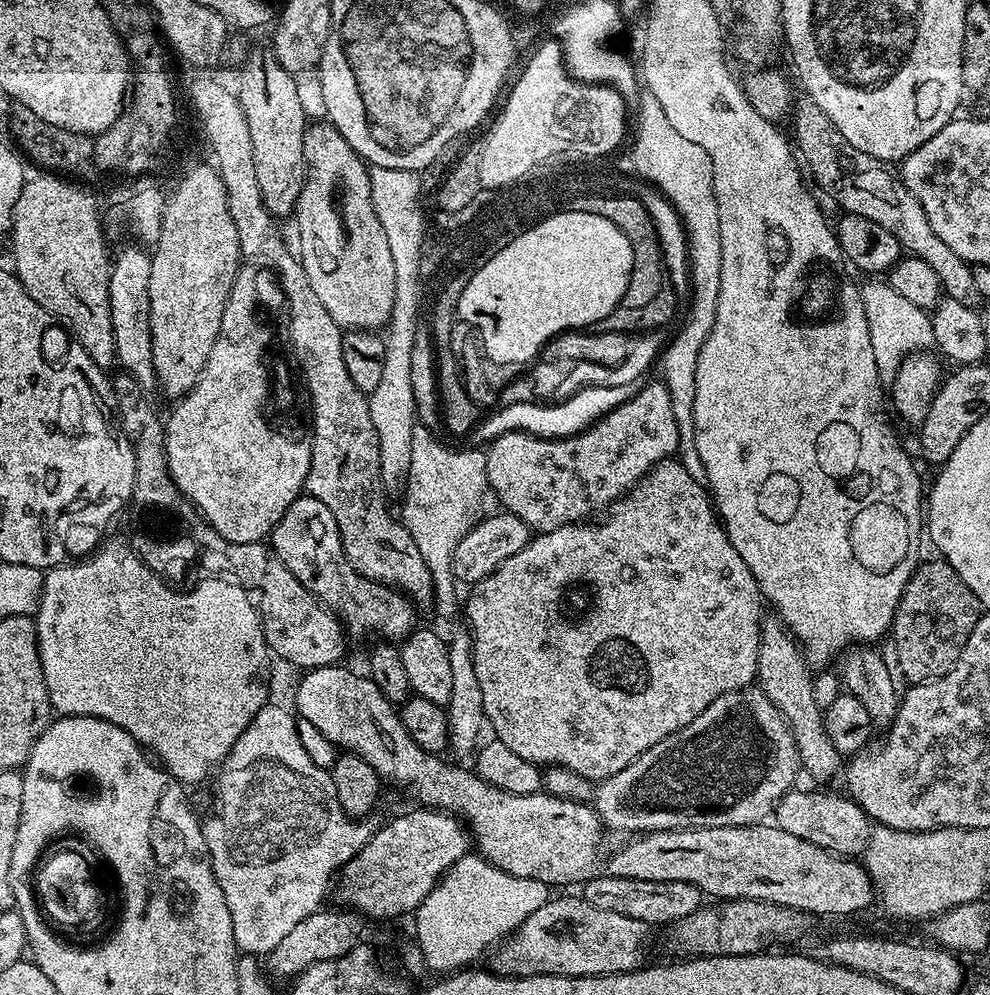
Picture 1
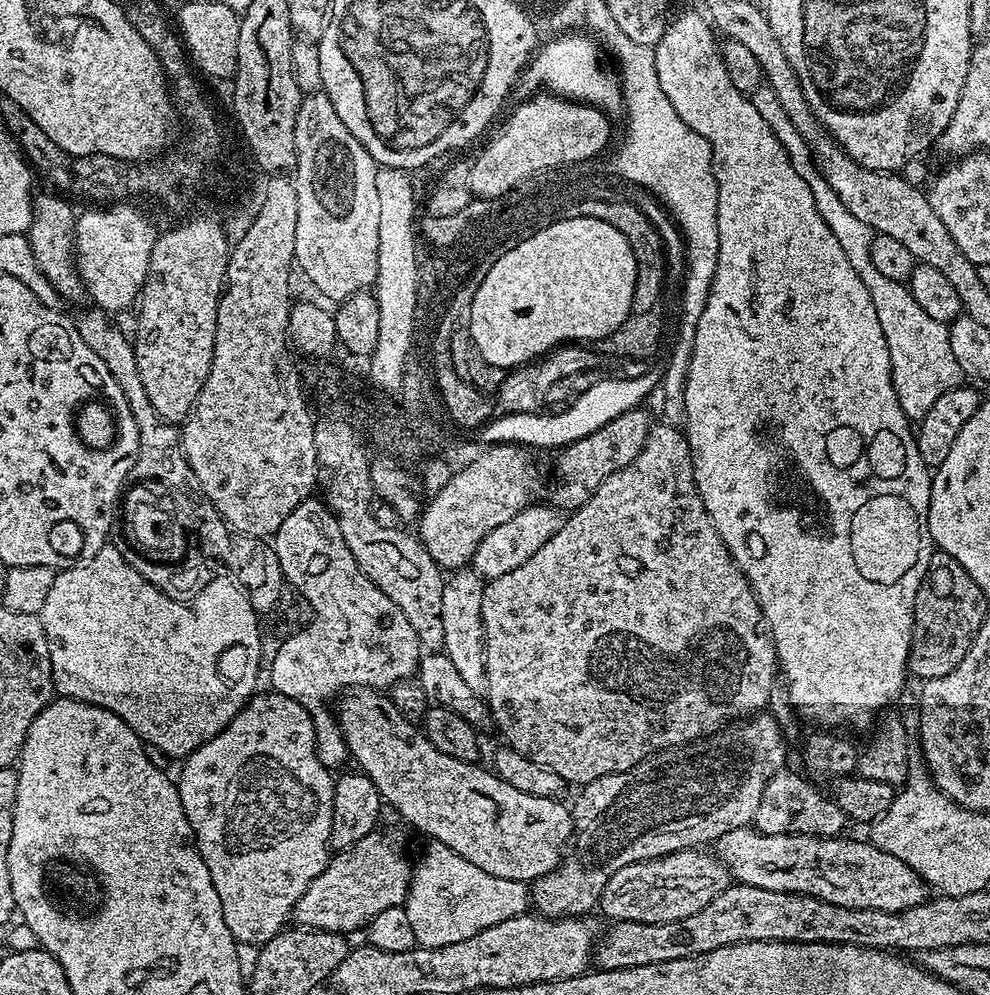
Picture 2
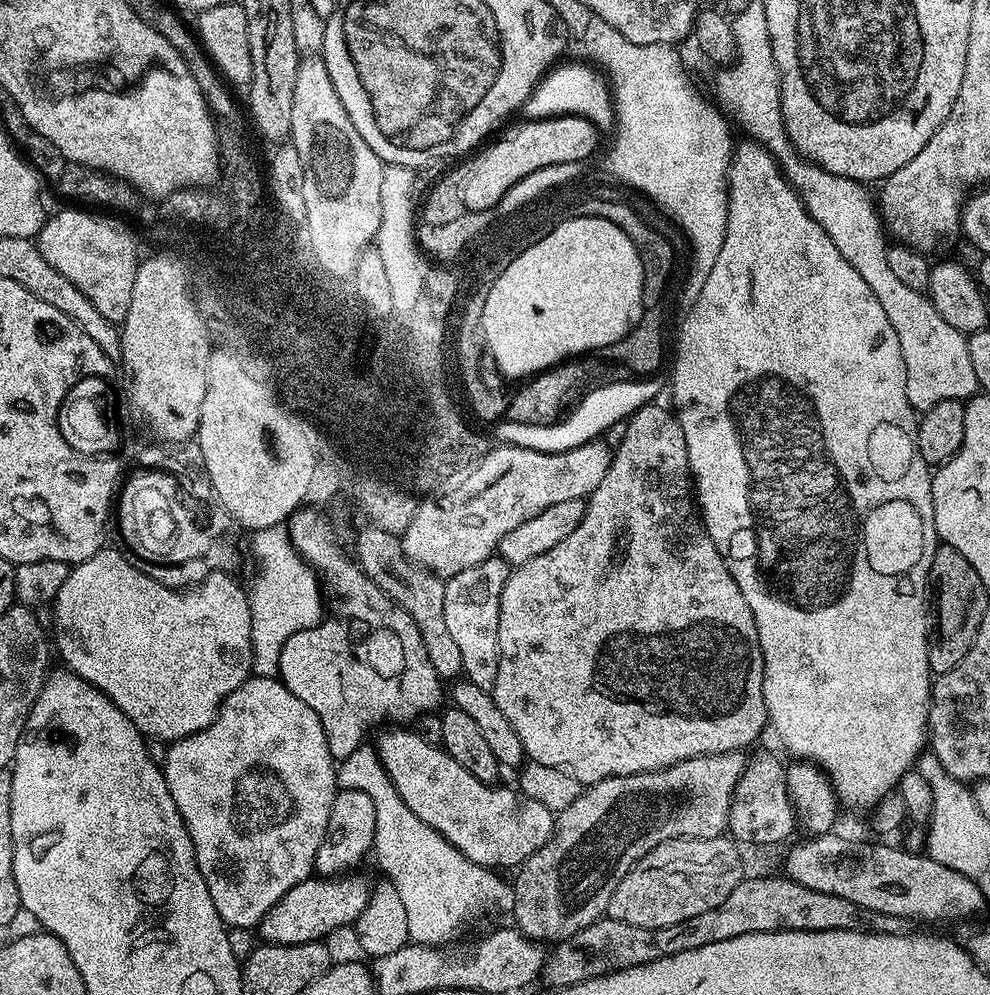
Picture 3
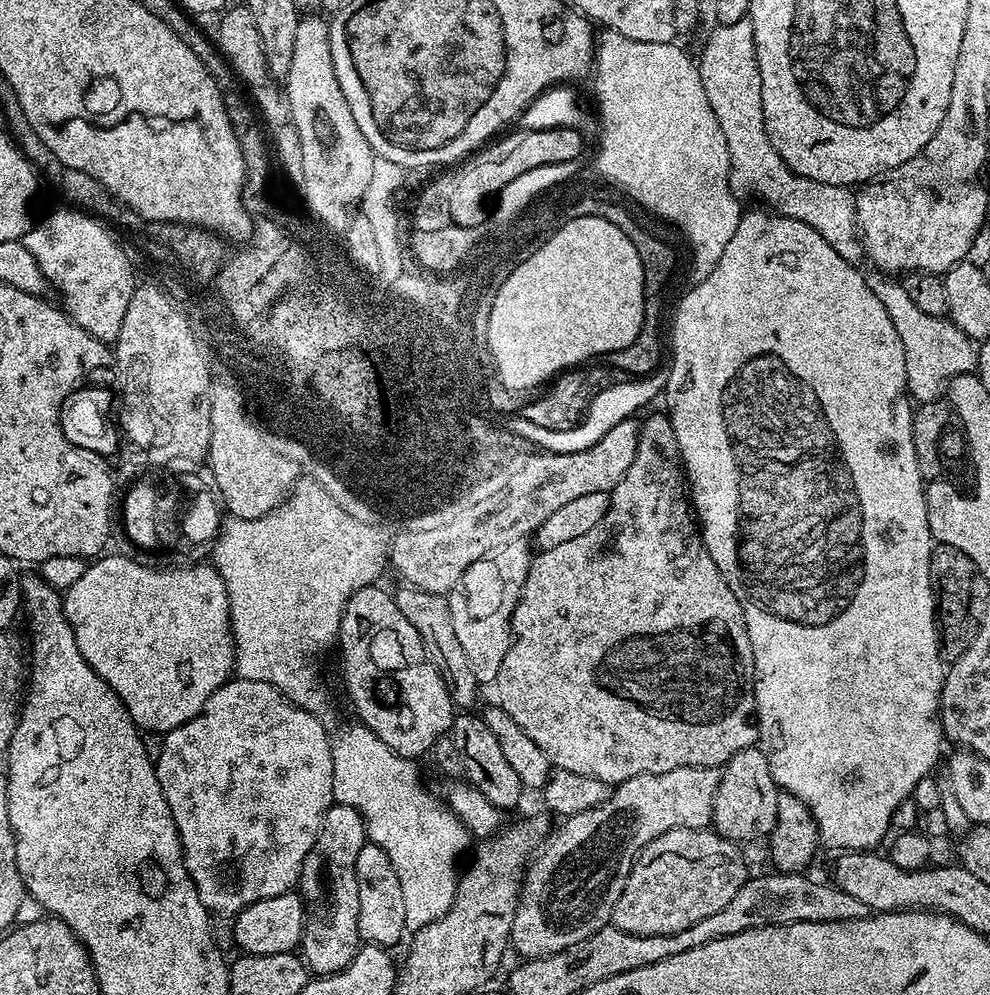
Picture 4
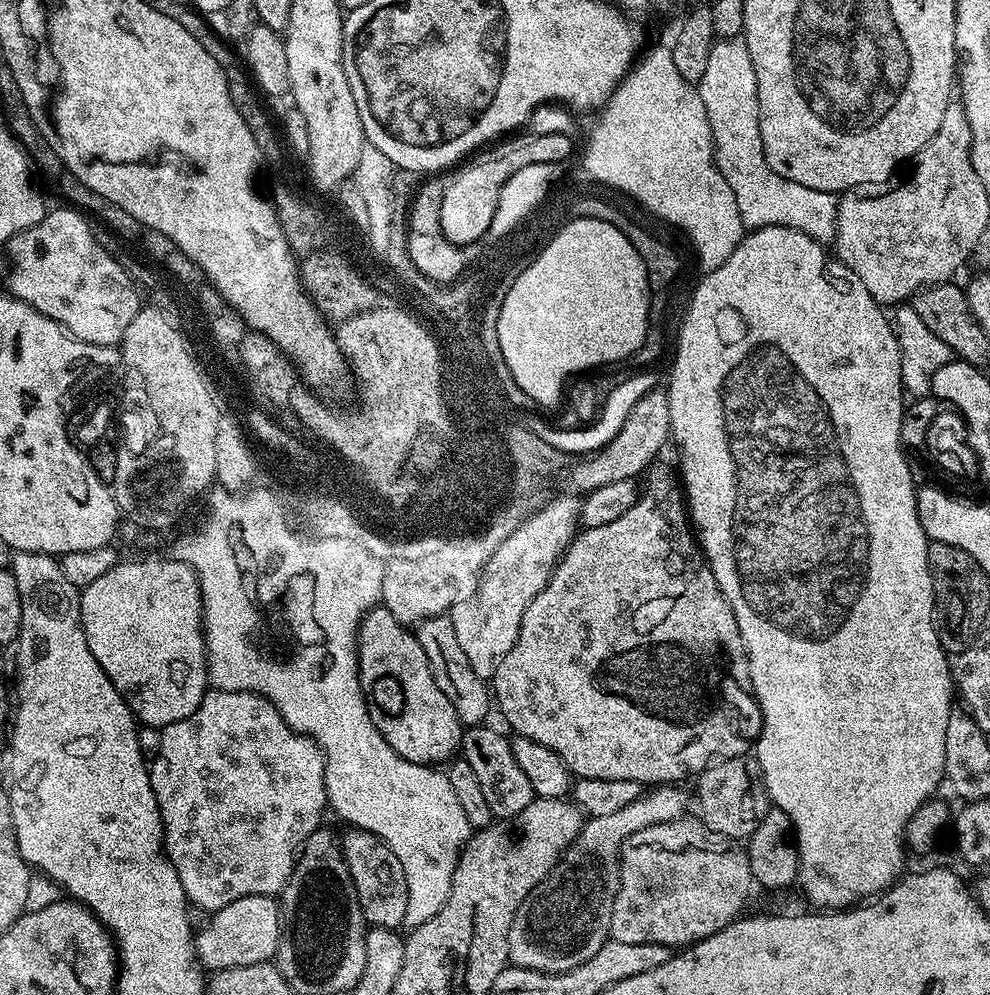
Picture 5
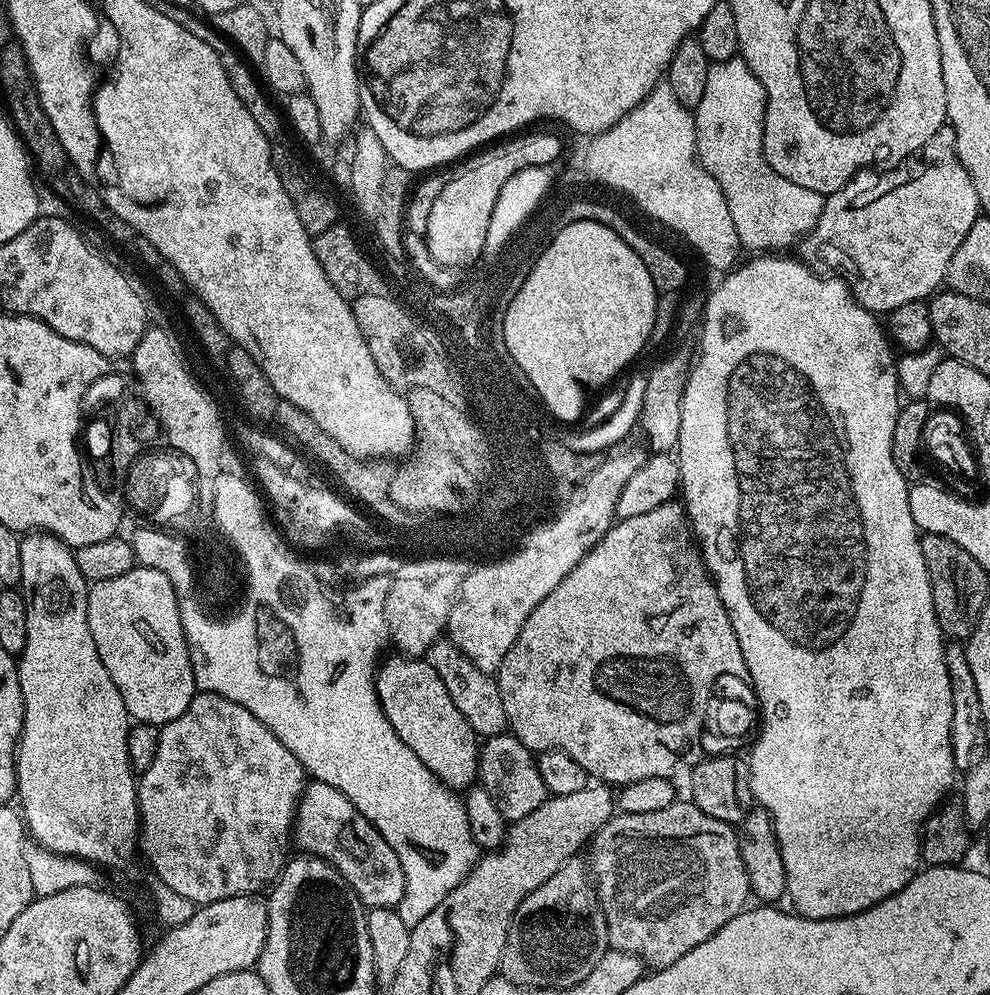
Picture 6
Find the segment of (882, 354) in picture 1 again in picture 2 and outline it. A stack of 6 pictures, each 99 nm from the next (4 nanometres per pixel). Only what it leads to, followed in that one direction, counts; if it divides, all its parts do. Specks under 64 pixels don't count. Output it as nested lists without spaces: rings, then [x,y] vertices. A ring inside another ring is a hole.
[[[764,86],[751,97],[751,101],[758,114],[766,118],[766,126],[774,130],[774,138],[782,142],[794,170],[798,170],[802,177],[802,182],[810,186],[810,194],[814,194],[818,214],[822,214],[822,222],[830,226],[830,234],[838,238],[850,266],[854,266],[854,274],[858,274],[858,278],[866,282],[866,290],[870,290],[870,298],[874,298],[874,310],[878,310],[878,323],[882,326],[882,334],[886,336],[886,346],[890,352],[892,386],[898,398],[898,406],[902,406],[902,414],[909,422],[926,418],[930,406],[934,406],[934,402],[938,402],[938,398],[942,398],[946,390],[956,388],[962,382],[960,367],[958,362],[954,362],[954,350],[950,350],[948,324],[930,318],[930,314],[926,314],[926,310],[922,310],[922,306],[914,302],[914,294],[907,284],[899,284],[885,278],[875,268],[874,262],[870,262],[870,242],[874,235],[872,228],[859,218],[854,218],[842,198],[838,198],[838,194],[834,192],[834,186],[826,182],[826,178],[816,167],[808,143],[804,141],[802,134],[798,134],[794,122],[790,122],[790,117],[782,108],[782,102],[778,102],[776,93],[770,87]]]

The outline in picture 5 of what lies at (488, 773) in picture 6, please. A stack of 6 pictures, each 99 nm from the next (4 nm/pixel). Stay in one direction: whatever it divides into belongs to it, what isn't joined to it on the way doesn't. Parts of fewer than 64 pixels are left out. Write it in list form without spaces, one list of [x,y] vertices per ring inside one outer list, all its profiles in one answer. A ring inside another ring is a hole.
[[[472,726],[465,731],[462,759],[470,762],[470,767],[474,769],[478,783],[482,786],[482,795],[486,797],[486,802],[490,802],[493,817],[509,820],[514,814],[522,814],[522,810],[530,806],[534,798],[532,787],[514,758],[511,739],[507,735],[499,736],[494,729],[488,727]]]

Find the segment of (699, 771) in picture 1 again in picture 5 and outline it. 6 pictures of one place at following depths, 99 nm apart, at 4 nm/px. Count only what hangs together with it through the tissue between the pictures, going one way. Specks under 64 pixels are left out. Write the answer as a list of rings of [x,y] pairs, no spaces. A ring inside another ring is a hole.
[[[661,784],[645,791],[640,799],[630,802],[630,806],[623,810],[585,819],[584,827],[575,842],[562,853],[559,862],[526,898],[526,902],[522,902],[518,914],[514,914],[507,939],[509,965],[543,972],[569,972],[574,970],[574,966],[582,966],[582,962],[590,962],[590,958],[594,958],[594,954],[602,950],[604,943],[610,939],[610,918],[614,910],[614,898],[620,889],[620,849],[626,838],[630,838],[630,834],[638,834],[638,830],[646,830],[646,826],[681,819],[687,813],[684,811],[688,808],[688,800],[680,788],[683,787]],[[592,840],[604,843],[604,860],[598,849],[591,848]]]

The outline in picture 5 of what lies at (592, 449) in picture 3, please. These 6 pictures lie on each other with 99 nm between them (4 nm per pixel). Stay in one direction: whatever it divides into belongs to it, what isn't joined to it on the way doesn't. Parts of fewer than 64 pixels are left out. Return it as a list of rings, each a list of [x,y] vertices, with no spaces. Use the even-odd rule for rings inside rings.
[[[657,386],[651,392],[646,393],[644,397],[630,410],[630,418],[622,422],[622,430],[614,434],[614,438],[605,444],[603,448],[591,453],[587,458],[580,458],[572,468],[572,488],[571,491],[576,494],[587,494],[599,487],[606,486],[607,483],[619,482],[622,479],[636,480],[640,475],[657,459],[656,456],[664,448],[664,443],[669,443],[672,434],[672,419],[669,418],[670,406],[668,405],[668,394],[663,387]],[[492,528],[488,536],[479,536],[478,533],[473,539],[439,539],[433,536],[431,540],[402,546],[391,559],[386,581],[382,581],[380,599],[383,607],[388,608],[390,614],[394,614],[394,618],[398,618],[398,622],[405,626],[415,626],[431,616],[445,615],[461,599],[462,586],[470,582],[473,572],[482,572],[486,562],[490,562],[501,537],[504,537],[504,528]]]

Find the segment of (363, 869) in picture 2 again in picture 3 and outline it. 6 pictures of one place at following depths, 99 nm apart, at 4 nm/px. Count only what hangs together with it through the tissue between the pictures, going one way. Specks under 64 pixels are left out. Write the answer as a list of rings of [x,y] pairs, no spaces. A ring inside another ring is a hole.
[[[345,874],[335,878],[309,878],[298,882],[266,914],[260,919],[258,936],[265,944],[281,944],[294,946],[315,940],[323,941],[324,936],[336,932],[339,928],[355,925],[357,918],[366,910],[368,899],[373,890],[371,883],[367,884],[357,874]]]

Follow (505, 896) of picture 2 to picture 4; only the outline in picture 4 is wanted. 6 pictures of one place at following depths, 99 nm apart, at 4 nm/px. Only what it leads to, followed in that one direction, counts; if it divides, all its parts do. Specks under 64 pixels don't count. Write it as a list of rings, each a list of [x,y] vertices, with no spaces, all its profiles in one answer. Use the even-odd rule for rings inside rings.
[[[352,722],[337,736],[335,733],[332,761],[332,799],[337,804],[354,806],[364,819],[367,839],[386,850],[386,858],[390,858],[398,873],[398,883],[402,885],[407,931],[413,933],[430,922],[441,920],[454,902],[458,879],[456,859],[470,841],[464,823],[441,797],[439,800],[420,781],[420,772],[409,757],[390,750],[378,734],[362,723]]]

